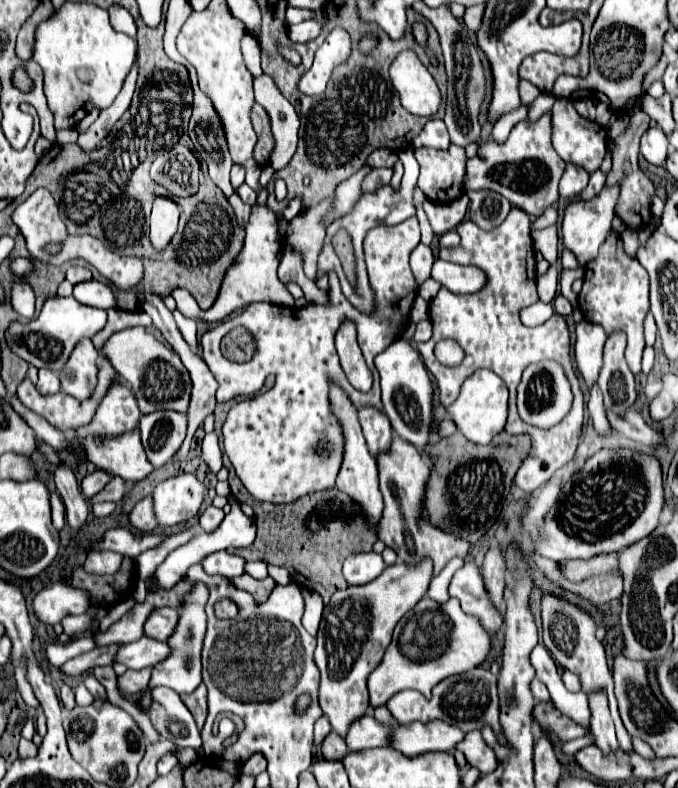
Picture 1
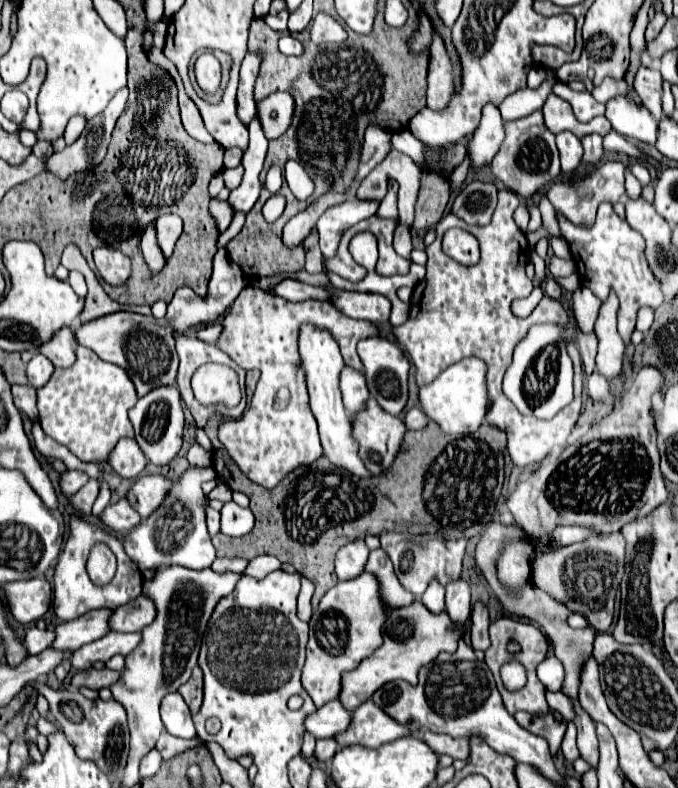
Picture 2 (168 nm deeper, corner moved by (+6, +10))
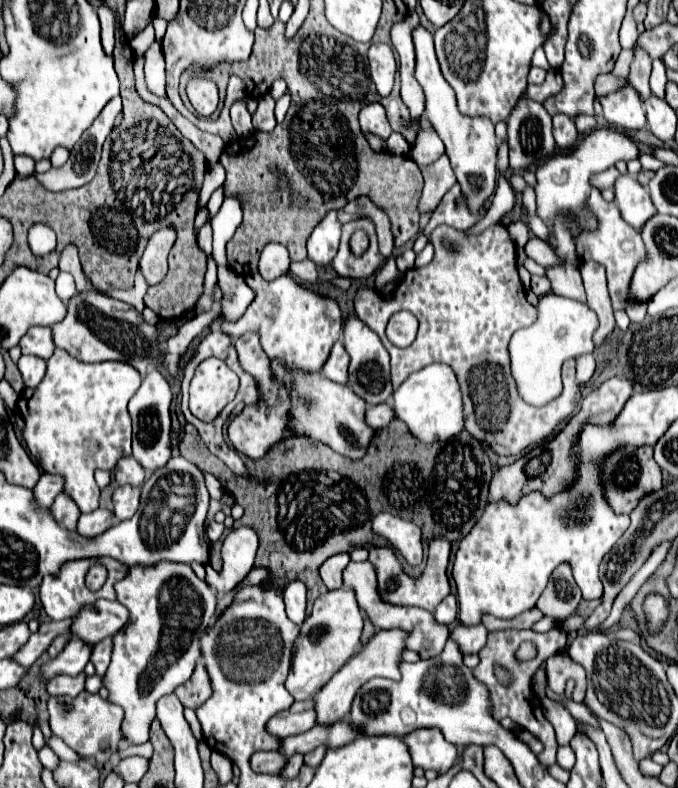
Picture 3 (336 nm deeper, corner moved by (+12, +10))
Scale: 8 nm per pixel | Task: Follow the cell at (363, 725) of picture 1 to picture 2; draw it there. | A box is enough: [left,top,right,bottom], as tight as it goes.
[306,700,352,738]

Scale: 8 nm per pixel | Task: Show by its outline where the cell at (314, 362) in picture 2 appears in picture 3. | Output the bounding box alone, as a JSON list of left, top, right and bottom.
[222,272,342,370]

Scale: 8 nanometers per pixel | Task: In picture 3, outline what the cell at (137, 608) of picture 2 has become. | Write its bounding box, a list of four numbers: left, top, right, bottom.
[70,600,128,644]

